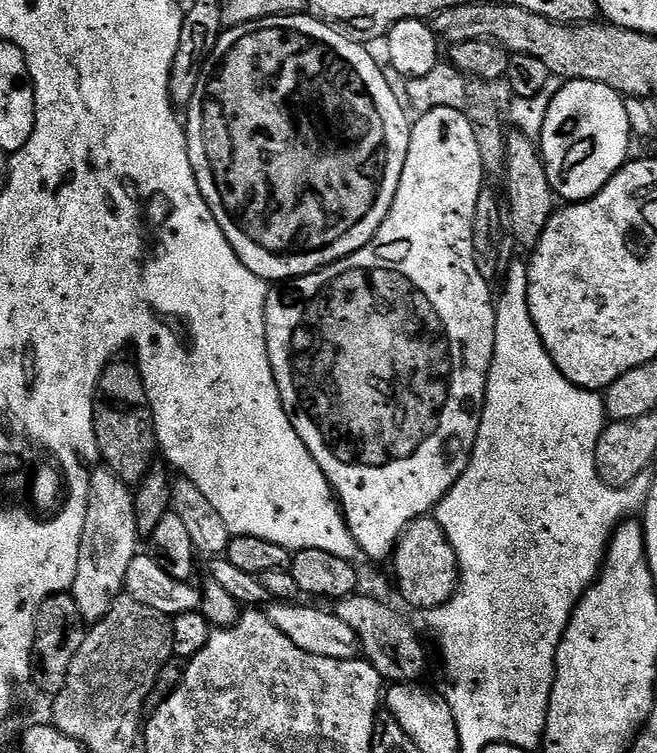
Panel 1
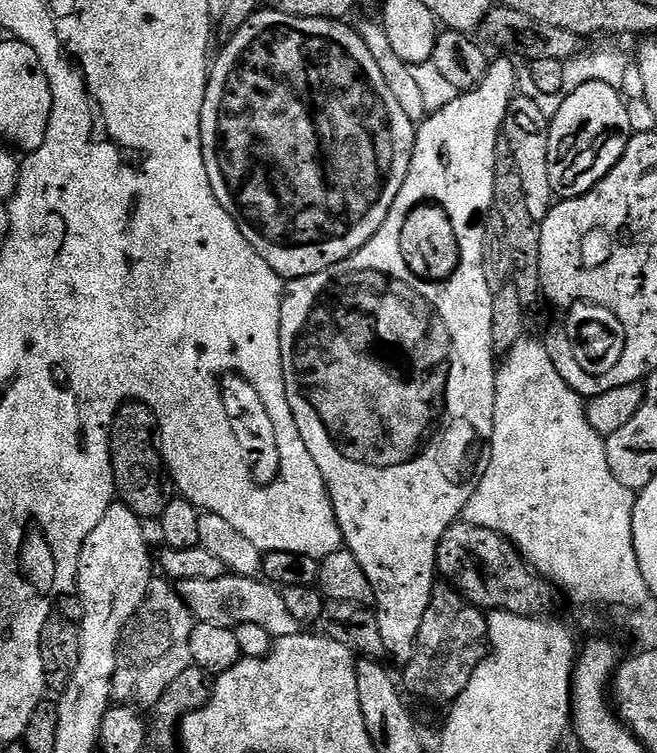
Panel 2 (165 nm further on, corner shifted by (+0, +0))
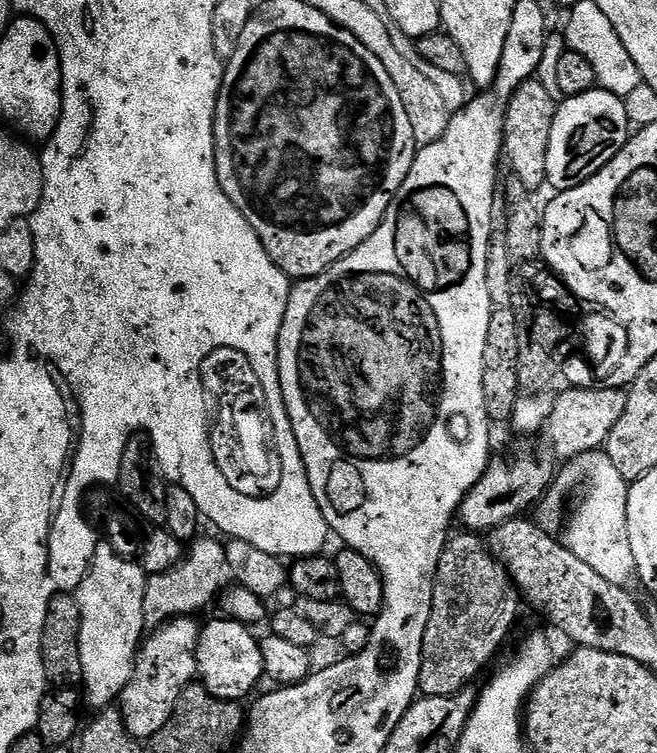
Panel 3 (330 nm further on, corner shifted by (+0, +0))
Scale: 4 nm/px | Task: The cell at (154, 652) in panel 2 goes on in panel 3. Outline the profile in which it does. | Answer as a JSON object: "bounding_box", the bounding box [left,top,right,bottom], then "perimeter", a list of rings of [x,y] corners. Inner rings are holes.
{"bounding_box":[144,538,230,630],"perimeter":[[[197,538],[191,541],[190,547],[183,553],[183,559],[172,569],[148,576],[144,595],[144,622],[149,629],[155,630],[167,620],[176,620],[179,616],[195,617],[200,614],[196,612],[202,611],[216,595],[217,599],[229,583],[227,580],[230,580],[230,573],[225,545],[221,542],[219,544],[216,540],[204,539]]]}

